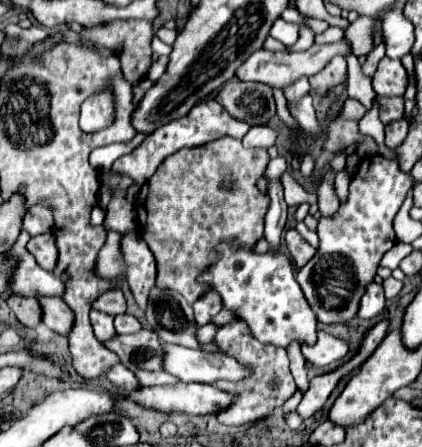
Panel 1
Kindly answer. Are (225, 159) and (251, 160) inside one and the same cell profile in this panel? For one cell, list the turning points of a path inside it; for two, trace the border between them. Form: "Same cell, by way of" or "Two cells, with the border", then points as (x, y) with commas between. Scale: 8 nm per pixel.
Same cell, by way of (238, 160)

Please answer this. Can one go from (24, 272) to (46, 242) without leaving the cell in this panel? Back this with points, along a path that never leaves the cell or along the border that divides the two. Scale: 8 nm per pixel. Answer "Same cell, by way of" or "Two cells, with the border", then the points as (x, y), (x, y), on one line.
Two cells, with the border (29, 236), (26, 246), (27, 251), (35, 258), (39, 267), (53, 271)

